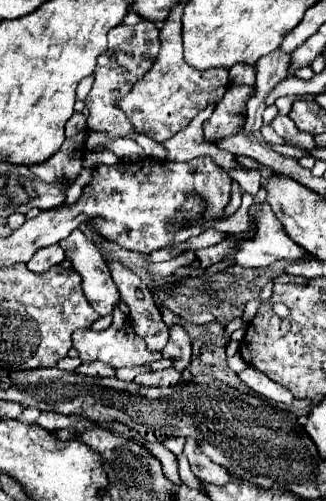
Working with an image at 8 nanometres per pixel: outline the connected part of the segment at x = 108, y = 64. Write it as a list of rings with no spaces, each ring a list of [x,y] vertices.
[[[140,21],[138,25],[118,25],[108,33],[108,49],[104,55],[98,57],[96,71],[94,71],[94,85],[92,91],[86,99],[88,107],[88,127],[94,131],[102,131],[108,137],[126,137],[134,133],[134,127],[126,119],[126,115],[114,107],[118,99],[122,99],[130,87],[142,79],[142,75],[152,67],[156,55],[160,49],[160,39],[158,39],[158,29],[150,21]]]

